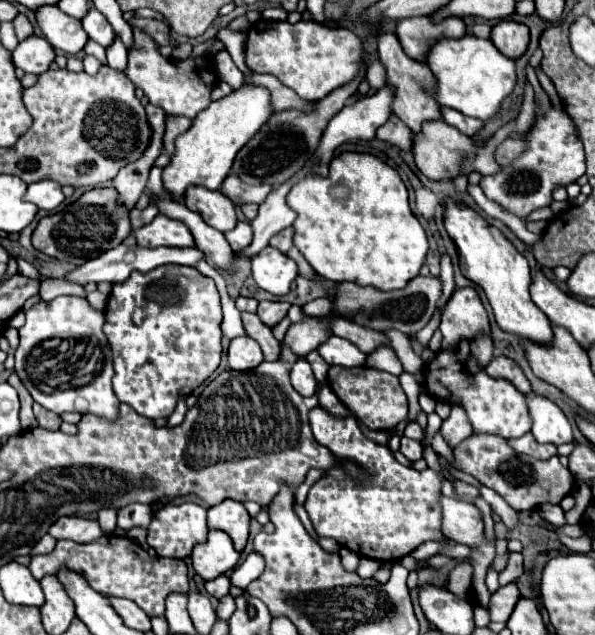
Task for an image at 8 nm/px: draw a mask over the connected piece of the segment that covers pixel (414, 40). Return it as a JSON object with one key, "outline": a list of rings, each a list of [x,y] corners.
{"outline":[[[412,17],[396,21],[396,37],[402,43],[402,49],[418,61],[426,59],[428,49],[436,39],[446,37],[464,37],[466,25],[460,17],[446,17],[442,21],[432,21],[430,17]]]}

